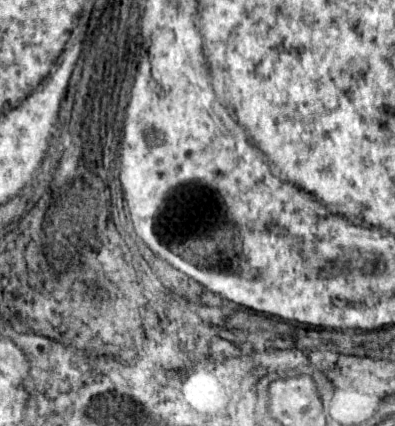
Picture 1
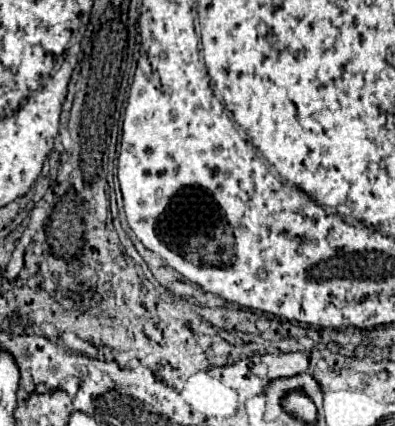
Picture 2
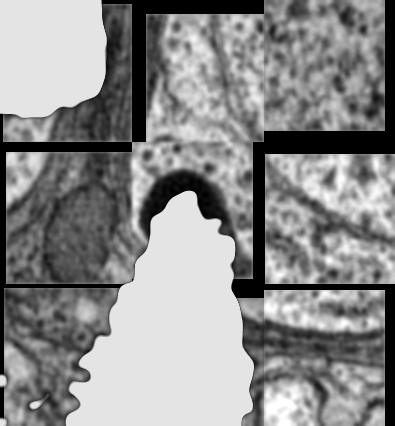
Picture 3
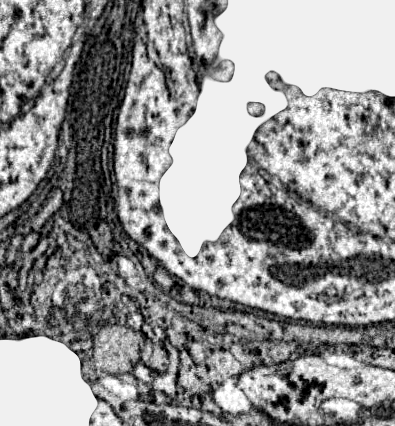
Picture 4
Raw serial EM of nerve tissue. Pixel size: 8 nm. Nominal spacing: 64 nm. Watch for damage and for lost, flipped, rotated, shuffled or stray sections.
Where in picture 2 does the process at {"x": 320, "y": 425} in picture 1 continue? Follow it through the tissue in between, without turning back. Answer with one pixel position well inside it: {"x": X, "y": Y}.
{"x": 301, "y": 407}

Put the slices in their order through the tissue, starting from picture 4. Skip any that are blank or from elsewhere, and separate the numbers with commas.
4, 2, 1, 3

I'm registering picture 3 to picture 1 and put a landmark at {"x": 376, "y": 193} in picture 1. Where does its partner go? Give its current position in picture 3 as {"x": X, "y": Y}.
{"x": 377, "y": 204}

